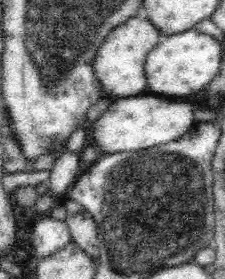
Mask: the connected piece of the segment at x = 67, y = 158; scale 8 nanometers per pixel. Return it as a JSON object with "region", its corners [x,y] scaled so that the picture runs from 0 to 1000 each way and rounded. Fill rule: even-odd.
{"region":[[[284,530],[253,556],[244,584],[222,606],[209,692],[253,717],[258,728],[289,713],[293,685],[360,627],[356,556],[356,545],[329,548]]]}

